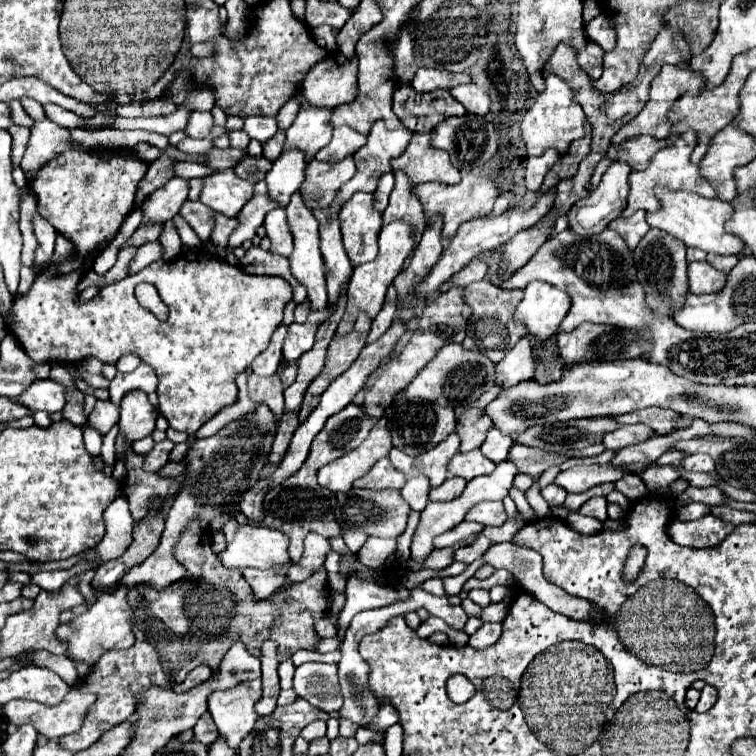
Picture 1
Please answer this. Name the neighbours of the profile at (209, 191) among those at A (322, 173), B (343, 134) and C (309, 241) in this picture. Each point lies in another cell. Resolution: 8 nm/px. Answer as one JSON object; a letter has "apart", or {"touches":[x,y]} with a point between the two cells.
{"A":"apart","B":"apart","C":"apart"}

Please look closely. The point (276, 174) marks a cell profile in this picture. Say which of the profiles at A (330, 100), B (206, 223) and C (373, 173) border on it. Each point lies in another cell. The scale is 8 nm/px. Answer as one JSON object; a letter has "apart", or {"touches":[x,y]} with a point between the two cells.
{"A":"apart","B":"apart","C":"apart"}

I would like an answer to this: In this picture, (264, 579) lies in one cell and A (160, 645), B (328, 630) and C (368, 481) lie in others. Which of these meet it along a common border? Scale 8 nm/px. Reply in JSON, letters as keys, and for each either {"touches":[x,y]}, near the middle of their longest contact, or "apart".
{"A":{"touches":[252,590]},"B":"apart","C":"apart"}

